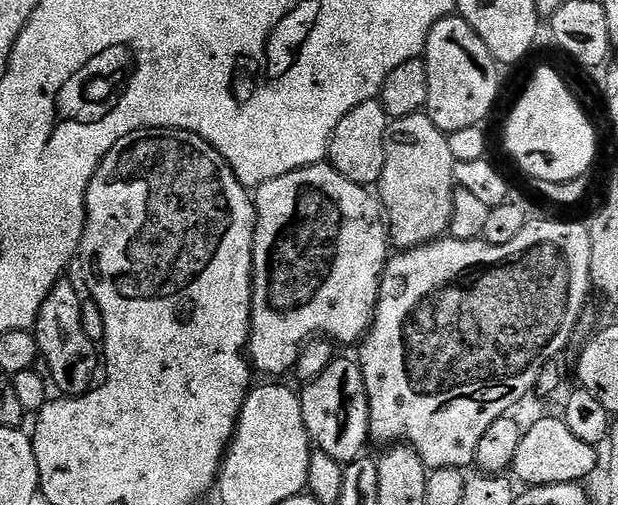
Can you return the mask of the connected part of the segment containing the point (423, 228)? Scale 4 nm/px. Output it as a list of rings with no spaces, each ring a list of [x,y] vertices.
[[[425,112],[396,118],[387,124],[384,135],[384,171],[376,189],[380,194],[380,204],[384,210],[390,243],[395,250],[415,249],[447,236],[456,188],[454,162],[449,136],[442,133],[440,127],[436,127],[436,123],[432,123],[432,119],[426,116]]]

